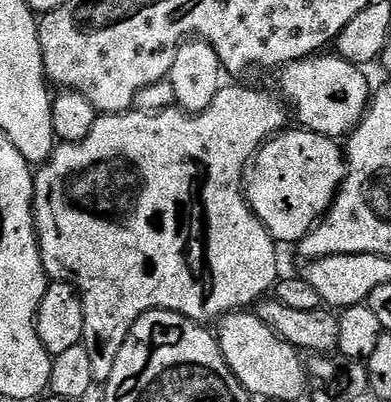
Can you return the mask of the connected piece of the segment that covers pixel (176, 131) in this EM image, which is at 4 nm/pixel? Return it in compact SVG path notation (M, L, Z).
M225 84L215 96L215 100L211 100L209 107L198 114L188 115L180 108L170 108L157 113L145 113L133 108L123 114L101 114L95 128L91 128L91 132L82 142L60 143L52 156L40 163L33 179L33 223L37 229L39 252L45 273L52 281L69 282L81 293L83 344L87 348L87 356L91 356L91 376L94 383L104 384L109 381L111 368L115 368L115 360L119 356L119 348L123 348L133 322L139 320L139 316L143 316L148 310L170 310L187 316L193 322L213 324L226 314L252 307L276 287L279 281L278 243L273 241L265 225L249 207L243 189L247 167L257 157L258 150L270 138L282 133L291 122L291 114L286 103L276 93L273 94L268 94L265 90L252 90L249 86Z

